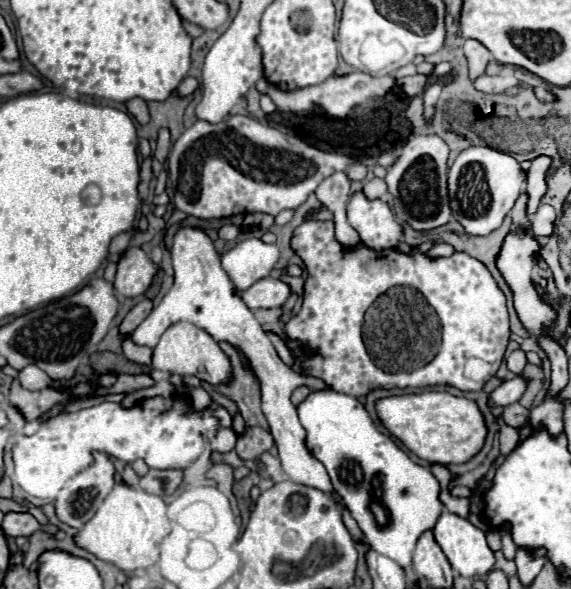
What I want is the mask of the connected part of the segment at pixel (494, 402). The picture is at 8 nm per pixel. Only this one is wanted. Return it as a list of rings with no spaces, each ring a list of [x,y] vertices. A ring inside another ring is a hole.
[[[516,376],[512,380],[504,380],[490,396],[488,396],[488,406],[496,408],[496,406],[510,406],[514,402],[520,400],[520,396],[526,390],[526,380],[522,376]]]

